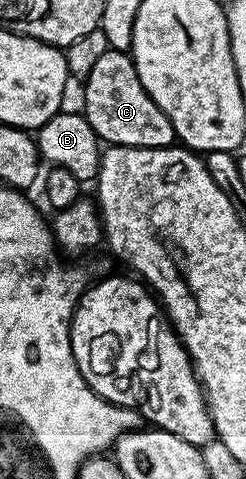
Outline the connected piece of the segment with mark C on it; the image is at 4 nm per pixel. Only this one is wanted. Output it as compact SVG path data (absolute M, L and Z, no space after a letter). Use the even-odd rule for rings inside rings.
M108 48L105 56L97 60L93 72L89 72L83 82L83 91L85 100L81 107L82 113L95 135L104 143L113 146L161 148L176 141L173 124L145 92L130 53Z

